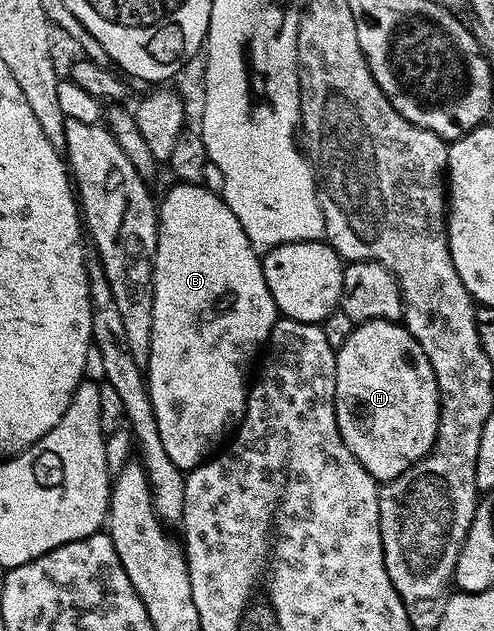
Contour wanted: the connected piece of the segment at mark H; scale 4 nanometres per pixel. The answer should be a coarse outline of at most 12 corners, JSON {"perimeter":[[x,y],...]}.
{"perimeter":[[395,320],[336,349],[342,442],[378,482],[436,441],[430,358]]}

